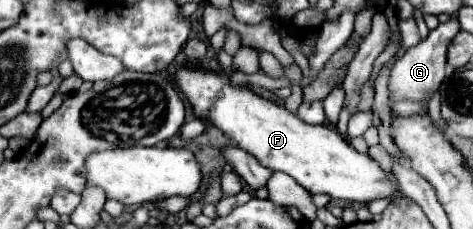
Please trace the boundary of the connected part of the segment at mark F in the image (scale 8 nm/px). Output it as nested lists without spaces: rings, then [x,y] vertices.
[[[182,67],[176,71],[176,85],[184,93],[184,99],[192,105],[196,117],[206,119],[212,125],[216,125],[218,129],[222,129],[224,135],[228,135],[234,145],[238,145],[240,149],[254,155],[264,167],[290,175],[308,193],[324,193],[324,195],[330,195],[332,199],[356,201],[356,203],[366,205],[374,199],[394,199],[396,193],[400,191],[398,181],[392,173],[388,175],[378,165],[378,161],[374,161],[368,153],[356,151],[338,131],[326,127],[326,125],[306,125],[294,113],[286,111],[284,107],[280,107],[268,99],[254,95],[246,87],[232,87],[230,77],[226,73],[212,73],[212,71],[196,69],[196,67]]]

